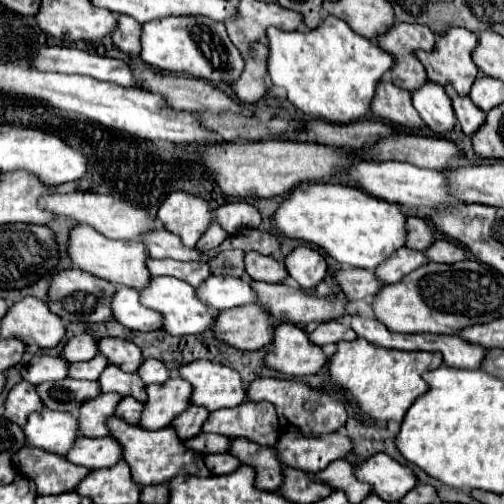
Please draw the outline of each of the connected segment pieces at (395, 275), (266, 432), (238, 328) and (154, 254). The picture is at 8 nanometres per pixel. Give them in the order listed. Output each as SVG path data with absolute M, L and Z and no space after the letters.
M404 246L404 248L398 248L384 264L380 264L380 268L376 268L374 274L380 282L394 284L394 282L400 282L414 268L420 268L426 262L428 262L428 258L424 258L422 252L416 252L416 250L410 250Z
M244 402L236 408L210 412L202 432L224 434L232 438L248 438L262 446L278 442L278 416L270 402Z
M246 304L244 308L228 308L224 312L218 312L212 332L216 340L232 344L238 350L260 350L272 342L272 320L268 312L264 312L258 304Z
M154 228L142 236L146 252L150 258L174 258L174 260L198 260L206 262L206 256L196 252L196 248L186 248L178 236L166 232L164 228Z

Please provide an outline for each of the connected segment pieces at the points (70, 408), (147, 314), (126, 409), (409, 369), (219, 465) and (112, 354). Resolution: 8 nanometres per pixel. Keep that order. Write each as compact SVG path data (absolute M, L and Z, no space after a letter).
M62 378L36 386L36 392L46 408L60 412L76 412L86 400L92 400L100 394L100 386L88 380Z
M120 286L116 290L116 296L112 298L112 306L110 306L112 318L130 330L140 330L140 332L158 330L162 326L160 322L162 316L150 308L144 308L138 298L140 298L138 290Z
M122 398L120 406L116 406L116 414L114 416L120 416L120 418L128 420L130 424L138 424L140 410L142 410L140 402L136 402L134 398Z
M364 338L352 342L338 342L334 356L328 360L328 372L336 386L350 392L358 408L378 422L400 422L410 408L412 400L422 396L428 386L422 380L426 370L436 370L442 364L438 352L402 352L384 350L368 344Z
M224 452L224 454L210 454L210 456L204 456L204 464L208 466L208 470L212 474L230 474L234 472L238 466L240 466L240 460L236 456L232 456L230 452Z
M102 338L98 342L98 352L110 362L120 366L124 372L136 372L142 364L142 352L140 348L122 338Z

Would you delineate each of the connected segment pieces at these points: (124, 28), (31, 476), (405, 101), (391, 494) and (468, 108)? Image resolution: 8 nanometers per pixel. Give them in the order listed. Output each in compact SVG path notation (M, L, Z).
M120 16L118 18L118 28L112 34L114 44L128 54L138 56L140 54L140 22L128 18L128 16Z
M32 446L20 448L20 452L12 456L12 464L24 478L36 484L40 496L70 492L90 472L84 466L68 462L64 456L56 456Z
M380 82L376 88L376 98L372 102L372 112L394 124L394 126L404 126L404 128L424 128L426 124L420 120L416 108L412 106L410 92L404 88L394 86L392 82Z
M374 454L356 466L356 478L370 484L382 500L396 502L416 486L416 476L408 466L398 464L388 454Z
M446 86L446 94L452 100L452 106L456 110L458 124L462 126L462 132L472 136L484 124L486 114L480 108L476 108L476 104L472 104L472 100L468 96L458 96L452 86Z

